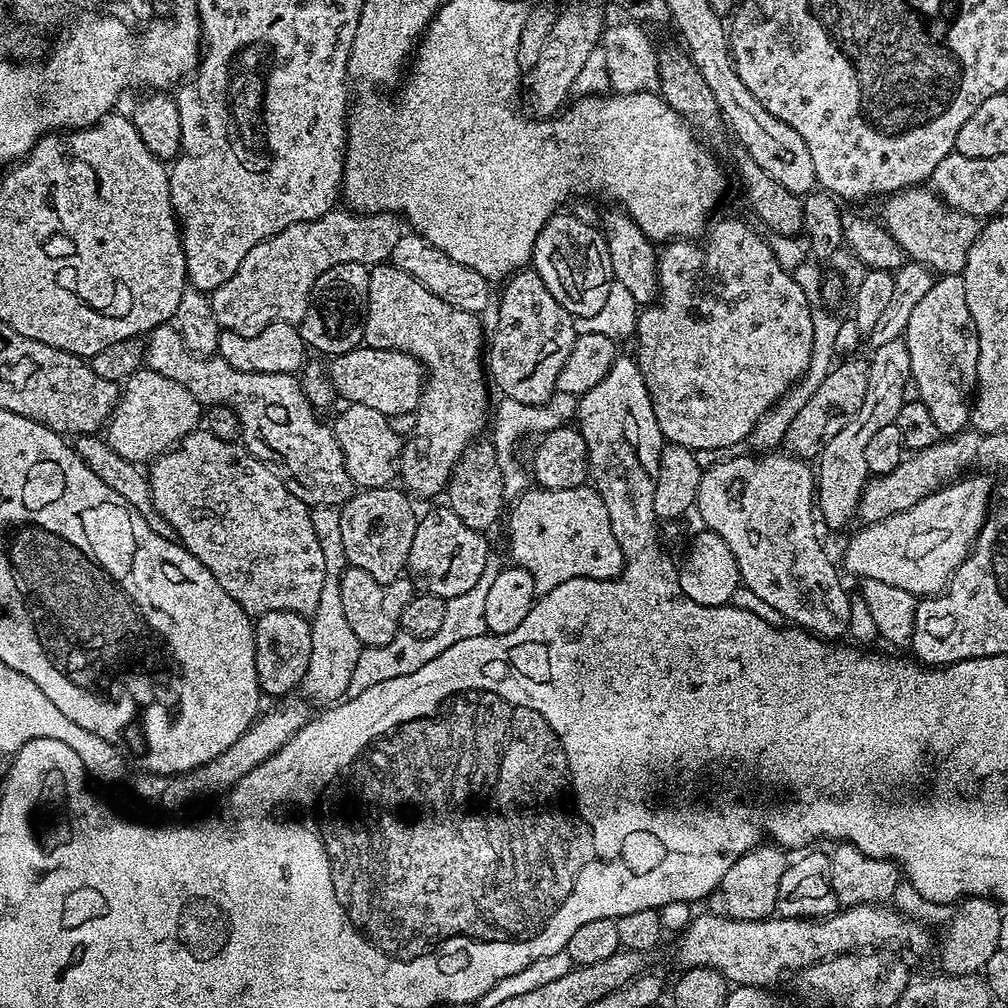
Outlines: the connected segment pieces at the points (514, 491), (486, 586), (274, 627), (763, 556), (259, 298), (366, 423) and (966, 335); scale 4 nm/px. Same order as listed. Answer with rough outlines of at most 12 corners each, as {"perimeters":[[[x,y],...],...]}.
{"perimeters":[[[556,392],[544,404],[495,405],[490,442],[505,501],[530,488],[516,451],[527,436],[565,427],[577,397]],[[502,561],[446,602],[438,634],[407,634],[361,647],[350,677],[353,700],[390,678],[414,674],[454,642],[488,632],[486,597]],[[297,612],[254,620],[254,666],[265,697],[304,683],[312,626]],[[737,455],[701,473],[703,525],[741,583],[841,639],[852,608],[816,537],[814,468]],[[333,210],[254,246],[211,293],[221,329],[299,325],[314,282],[385,263],[406,228]],[[351,402],[334,431],[357,489],[397,479],[402,436]],[[963,275],[933,279],[902,337],[941,437],[969,427],[978,334]]]}

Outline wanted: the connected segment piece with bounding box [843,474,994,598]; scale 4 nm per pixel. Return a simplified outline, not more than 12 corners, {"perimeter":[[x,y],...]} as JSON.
{"perimeter":[[972,474],[873,524],[843,571],[943,592],[988,518]]}

